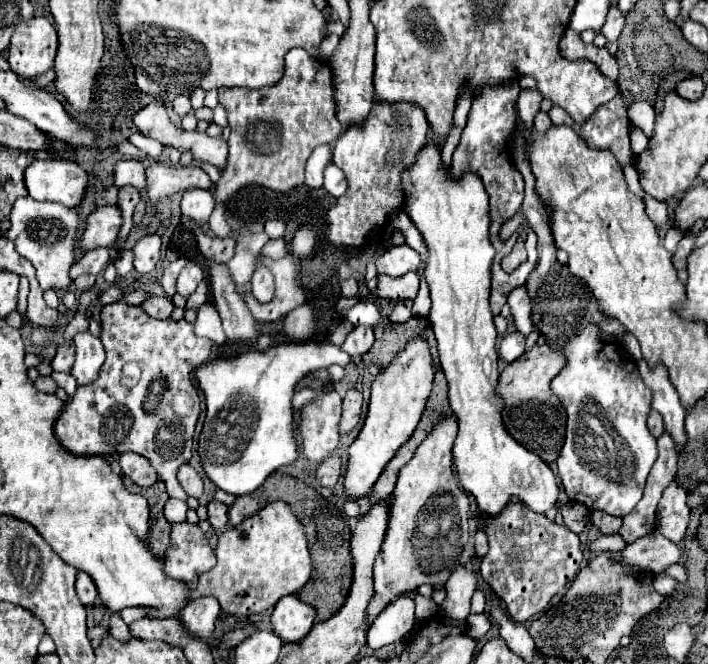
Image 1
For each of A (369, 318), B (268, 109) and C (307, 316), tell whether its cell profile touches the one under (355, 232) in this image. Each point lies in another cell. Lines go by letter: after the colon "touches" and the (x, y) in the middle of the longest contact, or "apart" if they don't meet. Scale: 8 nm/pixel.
A: apart
B: touches (338, 137)
C: apart

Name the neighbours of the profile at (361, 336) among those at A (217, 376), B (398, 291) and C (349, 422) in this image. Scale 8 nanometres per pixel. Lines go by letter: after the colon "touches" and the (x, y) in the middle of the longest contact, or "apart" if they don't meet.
A: touches (346, 352)
B: apart
C: apart

